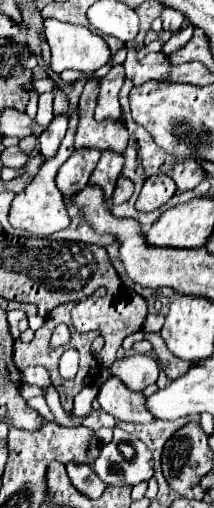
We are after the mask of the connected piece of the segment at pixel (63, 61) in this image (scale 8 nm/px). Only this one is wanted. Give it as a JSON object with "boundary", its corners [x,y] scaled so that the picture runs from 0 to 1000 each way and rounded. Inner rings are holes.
{"boundary":[[[215,35],[201,37],[201,57],[210,57],[210,77],[238,93],[238,136],[257,144],[285,144],[304,136],[350,136],[350,140],[416,148],[416,144],[463,140],[519,116],[519,100],[509,100],[500,85],[481,81],[481,73],[416,61],[407,53],[322,49],[322,45],[285,45],[266,37]]]}

